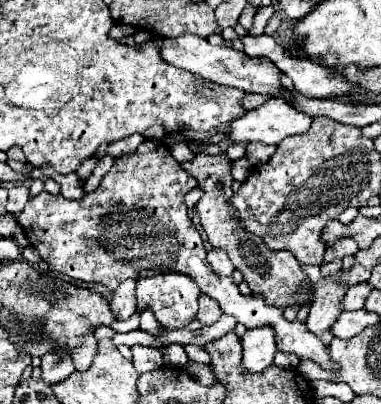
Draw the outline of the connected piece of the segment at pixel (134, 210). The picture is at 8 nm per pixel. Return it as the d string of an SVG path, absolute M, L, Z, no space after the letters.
M140 144L134 154L124 154L116 158L112 170L102 178L100 186L86 194L82 200L66 200L60 194L52 196L48 192L42 192L28 200L24 212L16 214L16 222L24 228L30 244L40 252L42 260L50 266L50 270L62 272L72 280L84 282L84 284L100 284L108 290L116 290L120 282L128 278L144 278L144 276L156 276L162 272L180 272L190 276L202 294L214 298L224 314L230 314L238 318L246 328L256 328L258 324L272 324L276 330L276 342L278 350L296 354L300 360L314 360L320 368L332 372L340 366L334 364L328 356L328 348L320 342L318 336L312 336L312 332L302 322L288 322L280 308L268 308L264 300L258 296L242 296L238 292L238 286L232 282L232 278L216 276L214 270L206 262L206 248L200 232L194 228L194 224L188 218L188 206L184 202L184 196L196 188L196 180L188 176L188 172L182 170L182 166L172 158L168 146L164 144Z

